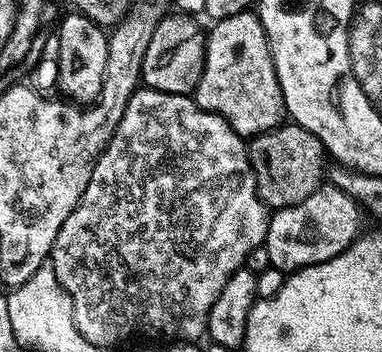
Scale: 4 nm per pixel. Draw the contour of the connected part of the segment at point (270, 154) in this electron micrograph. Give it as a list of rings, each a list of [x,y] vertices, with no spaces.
[[[281,124],[265,134],[255,135],[247,143],[248,159],[254,172],[256,191],[269,211],[275,212],[302,204],[306,196],[319,190],[326,178],[324,145],[306,128],[295,124]]]

